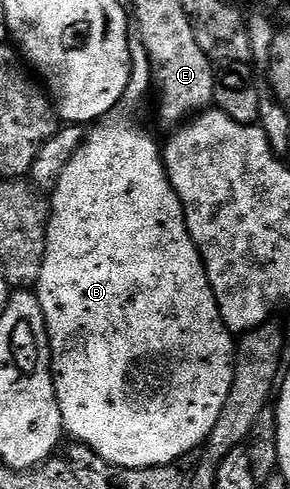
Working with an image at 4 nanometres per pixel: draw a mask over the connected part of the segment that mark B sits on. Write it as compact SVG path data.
M131 22L128 85L109 116L89 128L82 148L72 157L72 161L68 161L68 165L62 170L62 176L58 178L58 183L52 188L54 200L51 198L48 203L44 265L40 269L36 288L40 309L44 313L46 332L50 338L50 366L54 372L54 388L65 434L71 440L88 445L88 449L104 457L104 461L108 461L113 467L126 467L130 471L142 471L146 467L167 467L169 463L182 461L189 451L197 452L205 444L216 421L220 421L224 401L228 401L228 393L234 384L236 358L235 340L230 340L233 339L232 333L220 317L218 302L212 293L212 285L206 276L202 258L188 233L180 197L176 197L166 176L163 148L140 124L130 120L130 115L141 109L146 94L149 91L151 94L153 78L154 68L150 65L144 37L140 35L140 25Z

